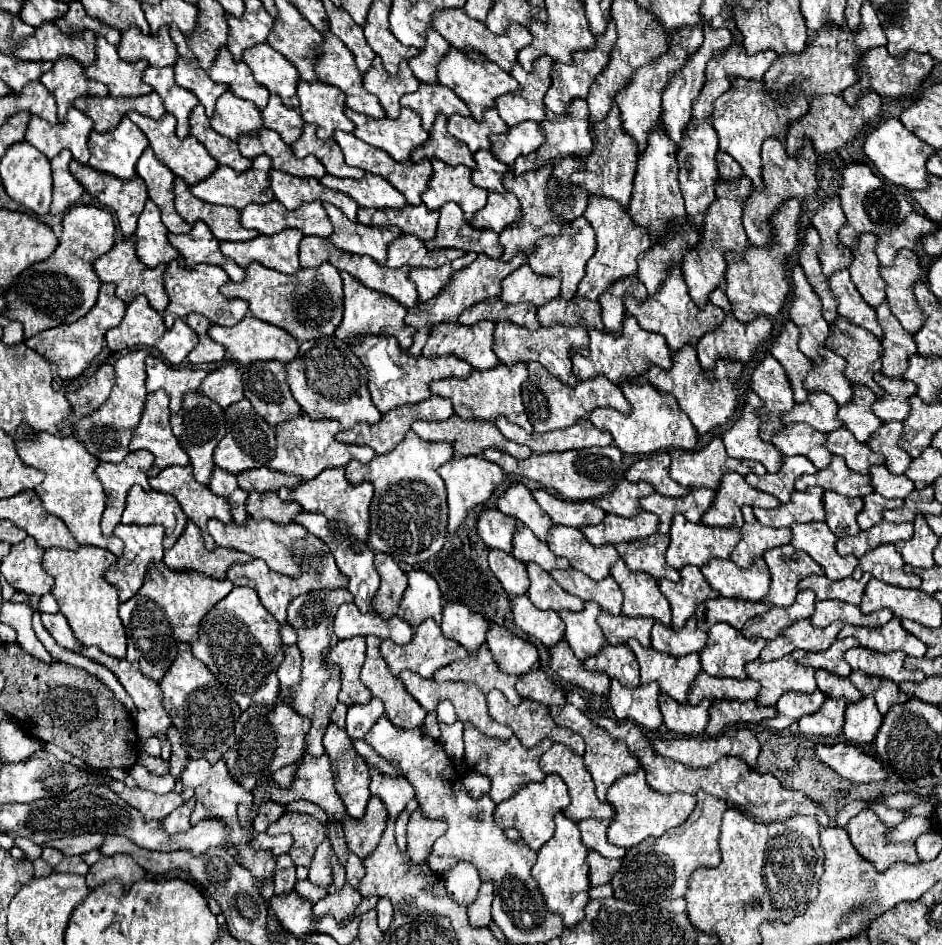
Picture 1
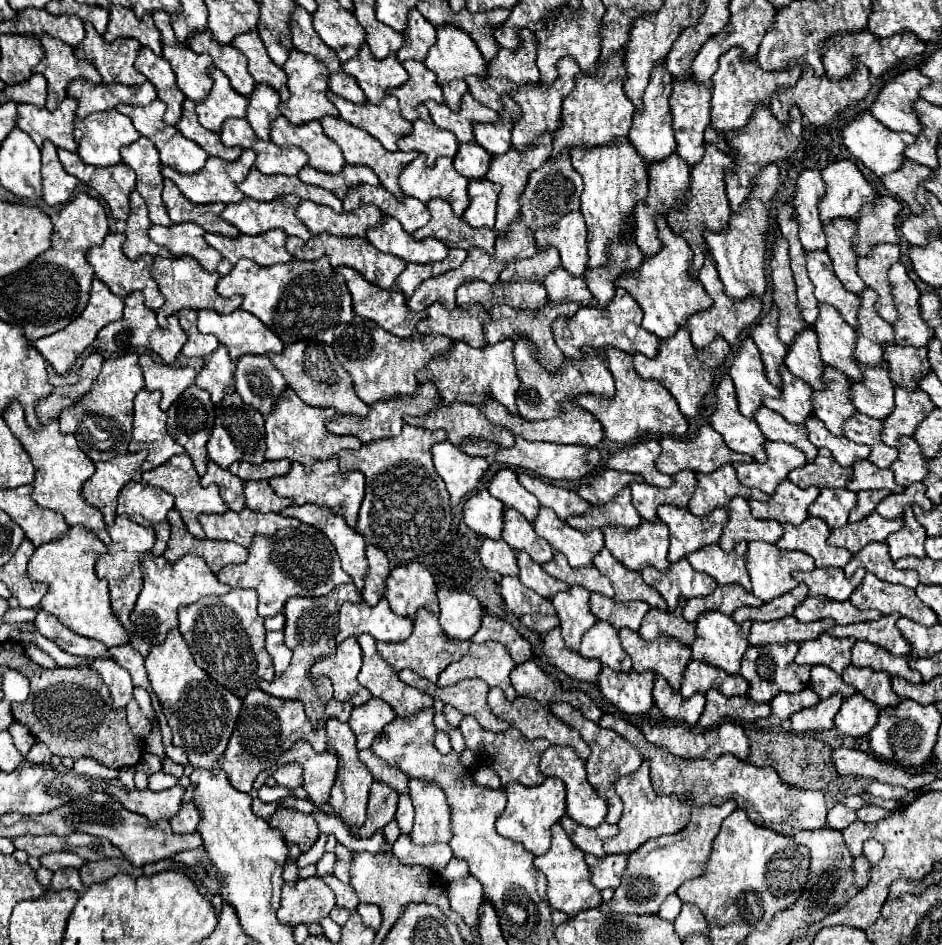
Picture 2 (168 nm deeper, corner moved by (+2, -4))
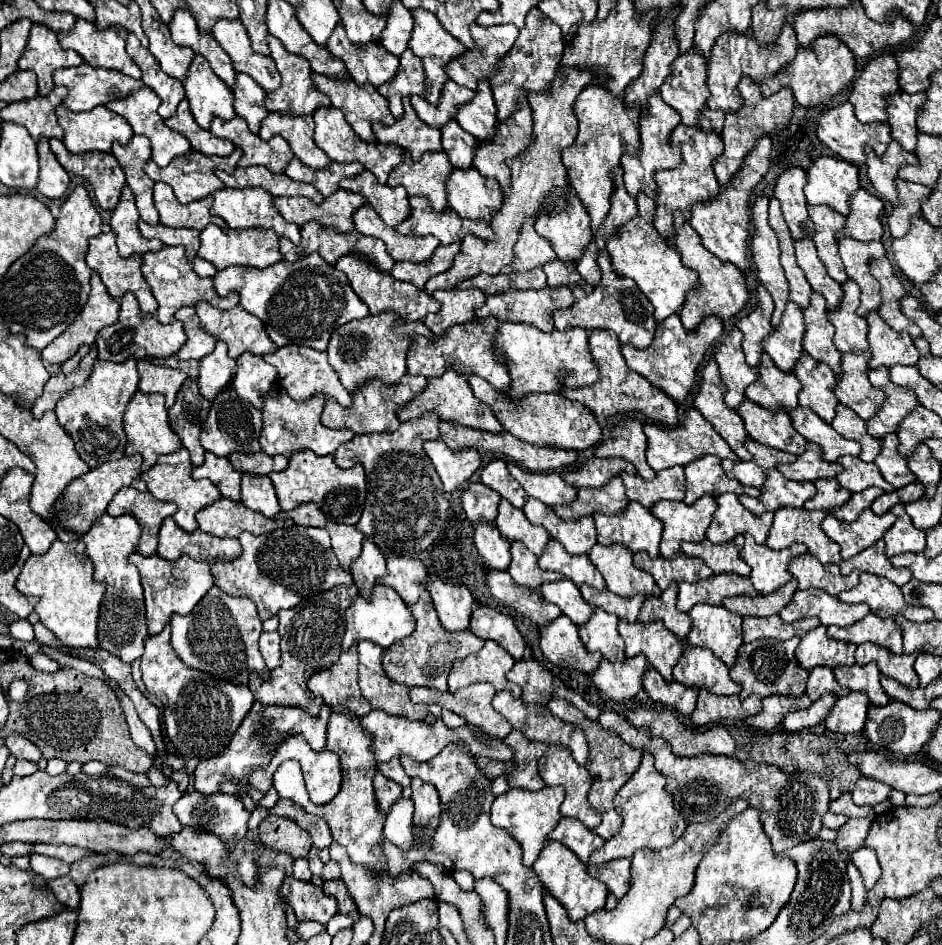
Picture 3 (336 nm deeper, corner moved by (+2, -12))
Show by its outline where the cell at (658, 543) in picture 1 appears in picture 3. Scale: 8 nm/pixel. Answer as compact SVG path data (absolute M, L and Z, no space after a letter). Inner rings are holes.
M630 501L622 515L594 515L598 541L604 545L624 545L632 553L646 551L652 559L660 557L664 525L640 503Z

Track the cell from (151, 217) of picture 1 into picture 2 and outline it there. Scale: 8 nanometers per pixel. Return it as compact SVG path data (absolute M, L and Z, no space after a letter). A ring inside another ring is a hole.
M132 191L130 193L130 215L126 219L126 229L124 229L126 241L122 245L122 251L128 259L138 259L144 253L170 257L170 251L166 247L156 245L148 237L148 227L150 227L148 207L146 207L144 199L136 191Z

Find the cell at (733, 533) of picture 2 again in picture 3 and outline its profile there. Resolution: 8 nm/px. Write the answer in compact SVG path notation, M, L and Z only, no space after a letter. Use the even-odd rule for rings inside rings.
M734 493L718 495L716 503L718 503L718 509L706 531L706 537L712 543L728 543L736 535L746 535L746 533L750 533L756 539L756 543L760 545L766 543L774 513L764 513L760 517L752 515L746 507L742 507L742 503L738 501L738 495Z

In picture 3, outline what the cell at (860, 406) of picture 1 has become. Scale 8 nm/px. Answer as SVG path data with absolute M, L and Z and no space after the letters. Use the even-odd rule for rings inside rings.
M804 353L796 363L794 373L802 383L802 391L798 395L800 405L820 415L824 423L832 423L838 407L838 399L834 395L838 379L832 369L826 363L814 361L808 353Z

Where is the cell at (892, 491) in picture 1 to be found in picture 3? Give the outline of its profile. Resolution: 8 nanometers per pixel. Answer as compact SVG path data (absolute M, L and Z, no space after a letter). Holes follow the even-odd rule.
M842 457L838 461L844 467L844 471L838 477L838 483L844 489L848 489L850 493L858 493L858 491L864 491L864 489L874 487L874 485L884 489L886 493L894 489L890 483L884 481L884 477L880 475L880 471L878 471L878 467L874 463L864 463L864 461L856 459L856 457Z

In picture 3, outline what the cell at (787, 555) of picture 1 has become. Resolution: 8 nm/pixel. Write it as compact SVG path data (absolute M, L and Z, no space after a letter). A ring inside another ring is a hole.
M744 535L744 537L746 537L746 543L740 551L740 557L752 567L750 581L760 595L770 595L772 591L778 591L780 587L784 587L784 583L792 579L788 571L790 561L808 553L808 549L802 543L794 543L788 549L774 551L766 545L754 543L752 535Z

